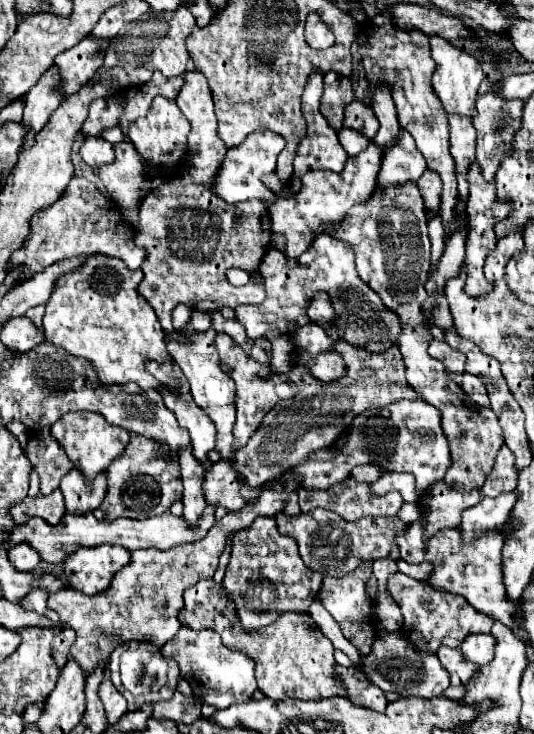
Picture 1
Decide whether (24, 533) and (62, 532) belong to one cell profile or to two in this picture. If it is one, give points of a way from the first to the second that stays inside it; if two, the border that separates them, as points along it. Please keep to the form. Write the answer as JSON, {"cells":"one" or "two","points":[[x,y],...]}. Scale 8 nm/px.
{"cells":"one","points":[[40,538]]}

